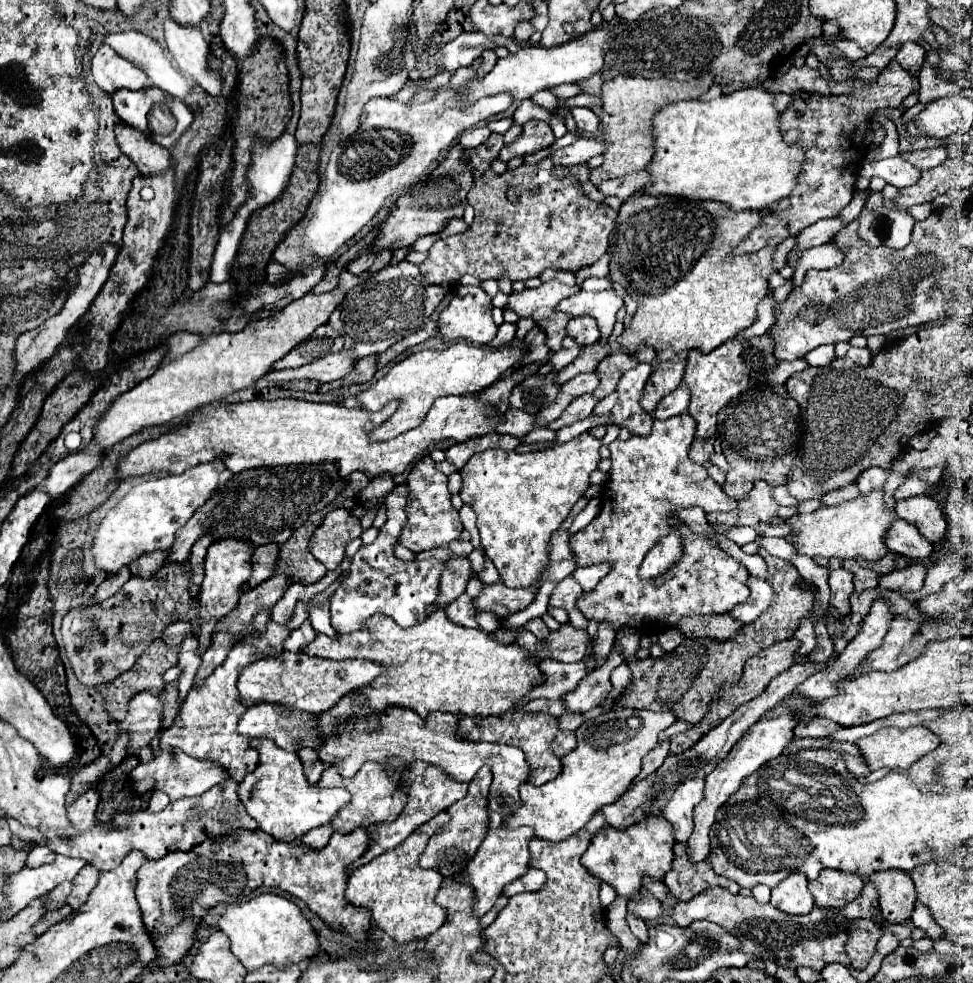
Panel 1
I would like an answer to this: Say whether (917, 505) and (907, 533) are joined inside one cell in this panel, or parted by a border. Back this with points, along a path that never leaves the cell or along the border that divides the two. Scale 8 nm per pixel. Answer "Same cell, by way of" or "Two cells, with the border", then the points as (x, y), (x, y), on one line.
Two cells, with the border (897, 518), (914, 524), (920, 531), (920, 534), (926, 540), (933, 543), (934, 546)

